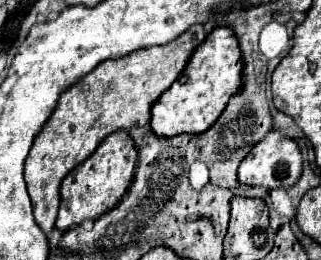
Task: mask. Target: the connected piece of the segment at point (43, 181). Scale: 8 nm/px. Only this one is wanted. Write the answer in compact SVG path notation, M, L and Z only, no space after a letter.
M194 25L194 29L188 29L186 33L170 41L170 45L138 49L136 53L130 53L122 59L104 61L78 83L62 91L52 117L36 135L24 167L24 179L30 181L34 219L46 235L54 229L62 179L82 161L86 161L96 151L100 141L110 133L146 125L150 121L152 103L176 81L194 47L202 43L206 35L208 31L204 25Z

